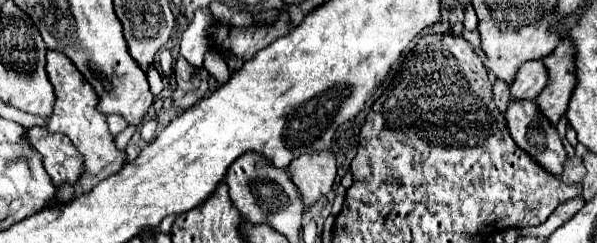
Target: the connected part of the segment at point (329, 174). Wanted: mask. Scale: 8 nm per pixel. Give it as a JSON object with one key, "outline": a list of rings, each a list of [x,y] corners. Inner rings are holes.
{"outline":[[[332,151],[304,153],[290,163],[288,173],[300,187],[304,203],[312,205],[332,189],[336,179],[336,157]]]}

